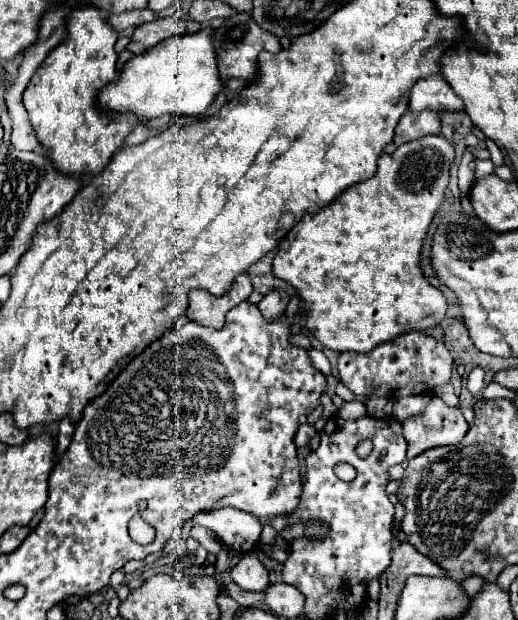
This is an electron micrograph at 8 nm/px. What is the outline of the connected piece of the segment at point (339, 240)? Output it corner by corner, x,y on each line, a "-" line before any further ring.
424,136
424,138
418,138
414,142
406,142
402,146
396,148
394,154
382,154
382,158
378,158
378,170
376,174
370,178
370,180
364,180
360,184
354,184
350,186
348,190
342,192
342,196
338,196
334,202
330,202
326,208
322,208
320,212
316,214
306,214
288,234
286,238
280,242
278,246
278,252
274,256
274,262
272,262
272,274
276,278
282,278
286,282
290,282
300,300
304,302
304,314
306,314
306,328
328,348
328,350
334,350
334,352
344,352
344,350
354,350
354,352
370,352
372,348
380,346
380,342
386,342
386,340
392,340
404,332
410,332
410,330
428,330
436,324
440,324
440,320
444,318
446,314
446,308
448,308
448,302
446,298
442,296
442,292
434,286
430,286
424,276
422,276
422,270
420,270
420,248
422,248
422,242
426,238
426,232
428,232
428,226
436,214
436,210
440,208
440,204
444,202
444,192
446,192
446,186
448,186
448,164
452,164
454,160
454,148
450,146
450,142
446,142
446,138
442,136

